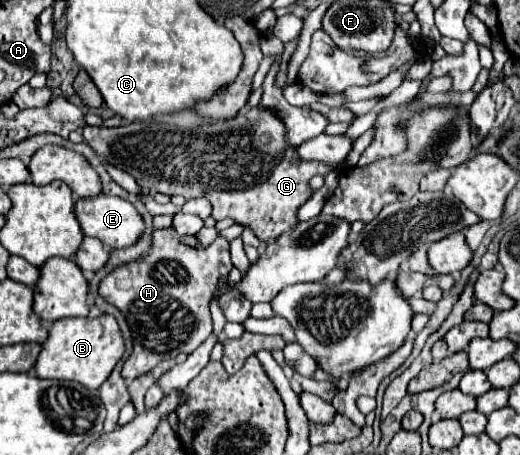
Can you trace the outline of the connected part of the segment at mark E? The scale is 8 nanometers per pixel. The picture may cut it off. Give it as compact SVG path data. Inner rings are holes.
M103 193L99 197L79 199L77 201L77 219L79 219L81 229L87 237L97 237L111 251L135 245L145 231L143 217L139 215L139 211L129 201L125 201L121 197L109 197L109 195L103 195Z

